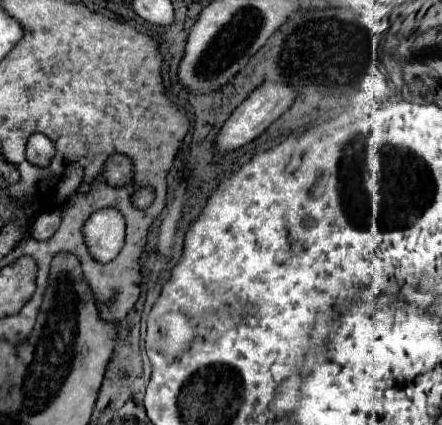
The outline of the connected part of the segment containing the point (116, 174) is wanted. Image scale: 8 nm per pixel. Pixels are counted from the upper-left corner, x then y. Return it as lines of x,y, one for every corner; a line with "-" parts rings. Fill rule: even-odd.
111,154
103,166
101,178
107,186
133,186
131,160
123,154

